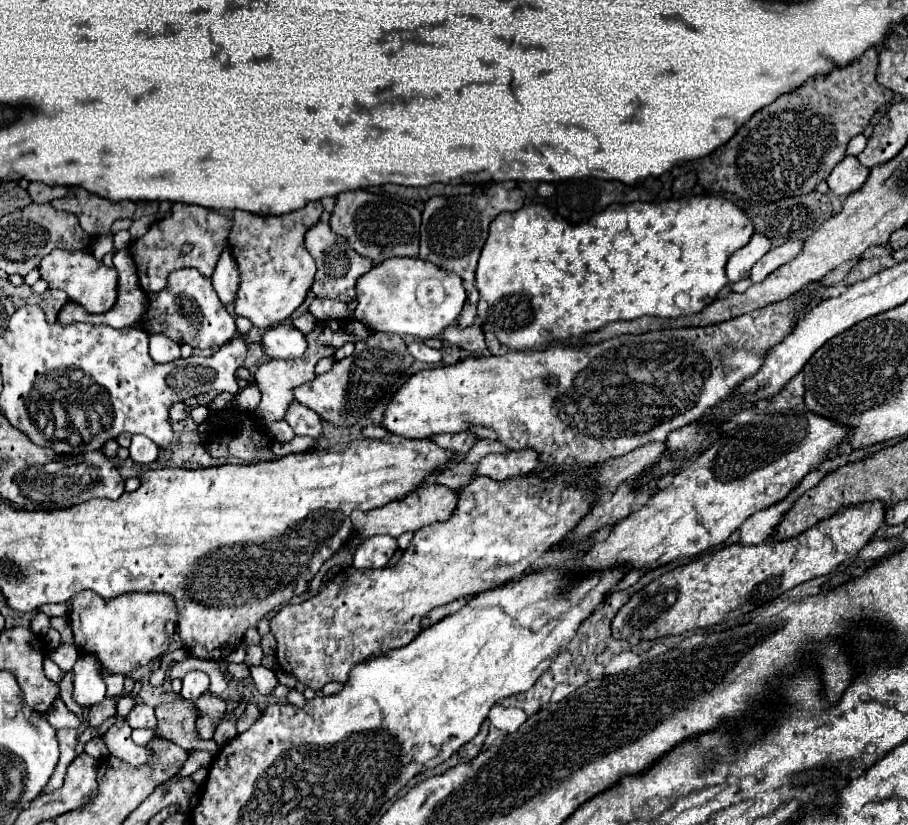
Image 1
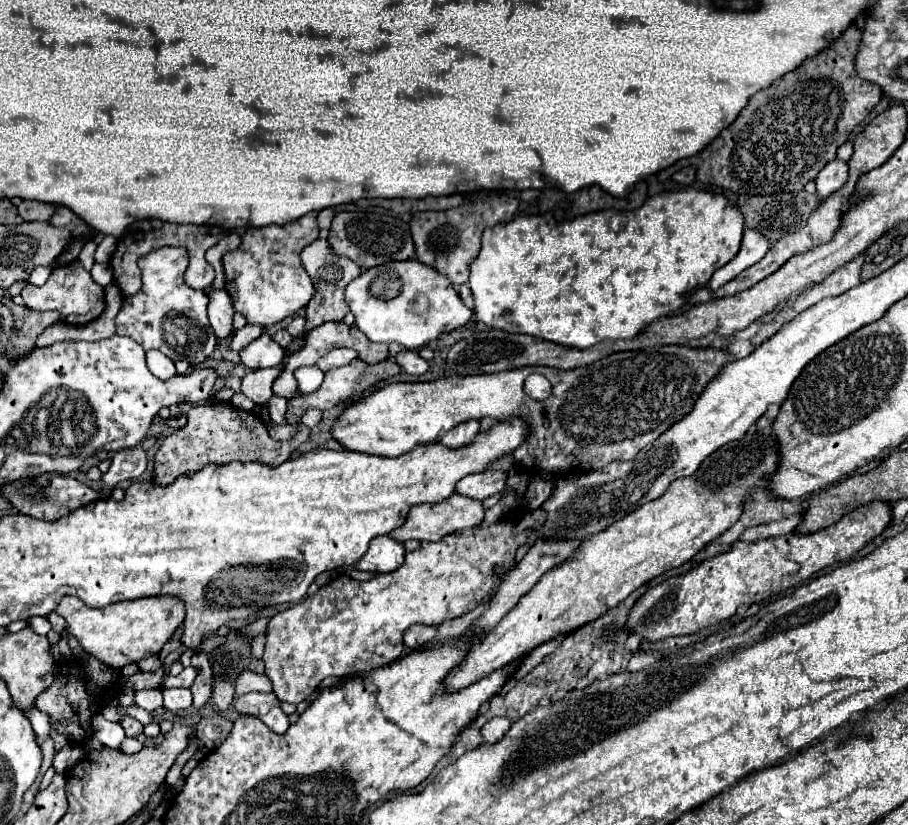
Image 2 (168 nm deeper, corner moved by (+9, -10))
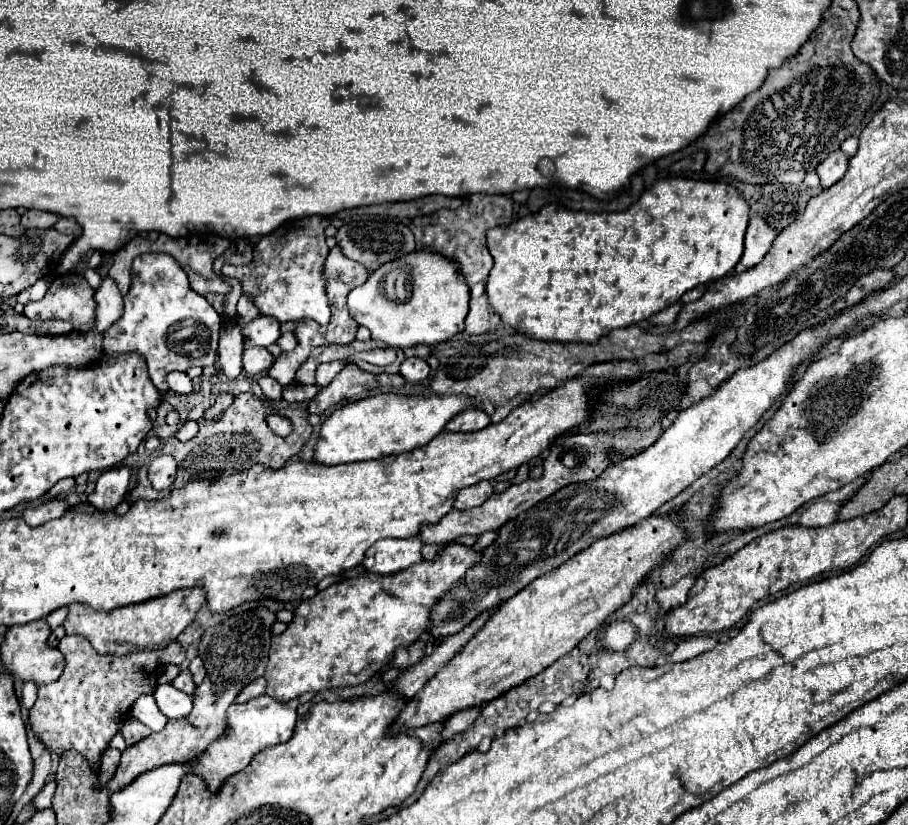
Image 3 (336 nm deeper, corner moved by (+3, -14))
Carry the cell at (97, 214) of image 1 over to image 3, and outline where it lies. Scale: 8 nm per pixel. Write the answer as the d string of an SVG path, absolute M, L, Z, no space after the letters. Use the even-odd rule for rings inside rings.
M59 218L59 222L55 224L55 228L61 234L73 234L73 236L79 236L81 234L81 226L73 218Z

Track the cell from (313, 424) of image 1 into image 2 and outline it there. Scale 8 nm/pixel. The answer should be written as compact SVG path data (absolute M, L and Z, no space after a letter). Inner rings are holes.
M271 396L269 402L267 402L267 410L269 410L269 416L275 424L285 424L285 410L287 410L287 400L285 398L279 398L279 396Z

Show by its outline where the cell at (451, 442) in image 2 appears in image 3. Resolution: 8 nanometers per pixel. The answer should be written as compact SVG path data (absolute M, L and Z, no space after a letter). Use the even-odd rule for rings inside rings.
M467 410L465 414L457 414L457 418L453 418L445 430L447 432L475 432L475 430L483 430L485 426L489 426L489 416L483 410Z

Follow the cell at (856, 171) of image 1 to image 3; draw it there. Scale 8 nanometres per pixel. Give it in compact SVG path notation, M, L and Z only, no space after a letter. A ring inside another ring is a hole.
M835 150L829 158L825 158L825 162L821 162L821 166L817 168L821 186L831 188L835 182L839 182L847 172L847 162L849 158L841 150Z

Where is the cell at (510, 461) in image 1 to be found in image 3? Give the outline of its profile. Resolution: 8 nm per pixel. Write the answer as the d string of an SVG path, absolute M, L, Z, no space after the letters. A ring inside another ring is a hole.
M481 480L481 482L473 484L473 486L467 486L465 490L461 490L461 492L457 494L455 508L459 508L459 510L467 510L467 508L481 506L491 494L495 494L493 482L491 482L491 480Z

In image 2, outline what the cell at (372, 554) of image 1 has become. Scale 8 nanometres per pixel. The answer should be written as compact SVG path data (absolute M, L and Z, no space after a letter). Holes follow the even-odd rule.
M391 536L373 538L367 554L355 564L357 570L369 570L375 574L385 574L397 570L405 560L405 546Z

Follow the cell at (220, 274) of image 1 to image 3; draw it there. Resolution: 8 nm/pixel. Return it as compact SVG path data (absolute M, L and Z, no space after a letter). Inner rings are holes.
M225 320L219 338L219 362L225 376L235 378L241 374L241 354L243 354L243 334L237 320Z

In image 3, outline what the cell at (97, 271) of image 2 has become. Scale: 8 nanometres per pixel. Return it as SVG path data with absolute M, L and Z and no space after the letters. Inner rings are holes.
M109 274L101 280L95 298L97 298L97 326L93 330L103 332L121 316L123 310L123 296Z

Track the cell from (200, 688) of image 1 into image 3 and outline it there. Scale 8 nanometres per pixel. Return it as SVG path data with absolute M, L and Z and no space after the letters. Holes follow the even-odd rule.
M163 684L157 686L153 692L159 710L167 716L167 718L185 718L191 712L193 706L193 696L183 694L181 690L173 688L171 684Z

